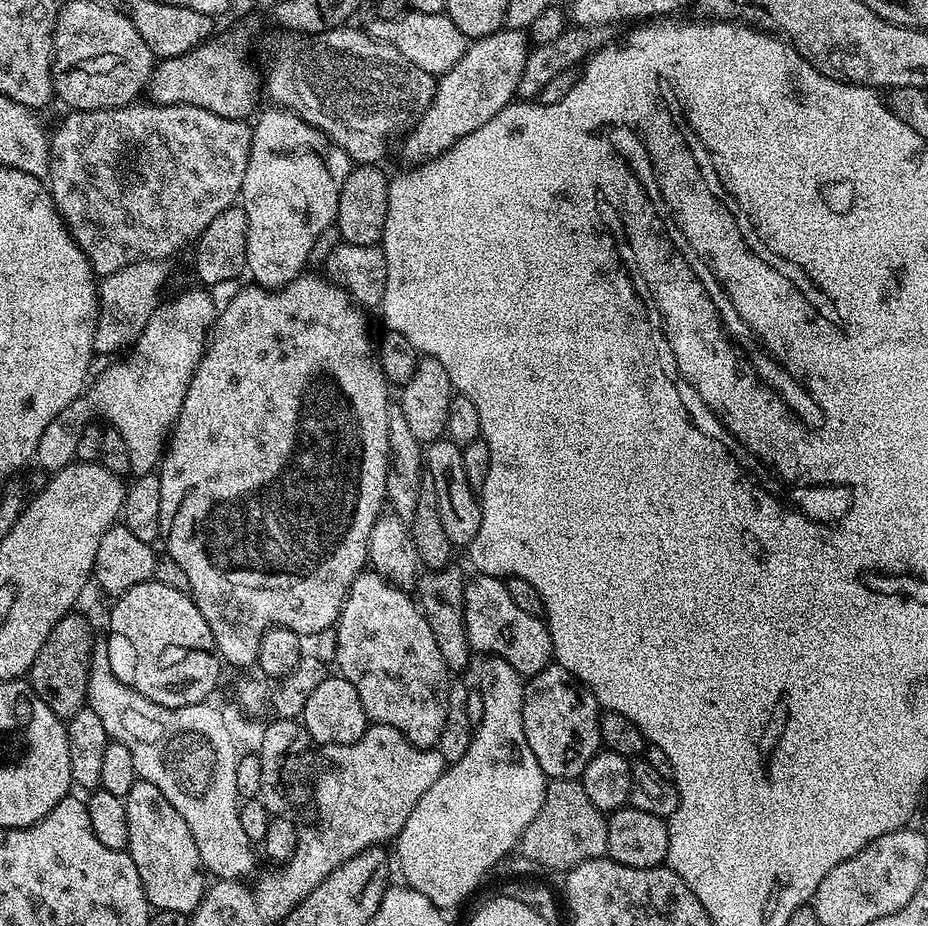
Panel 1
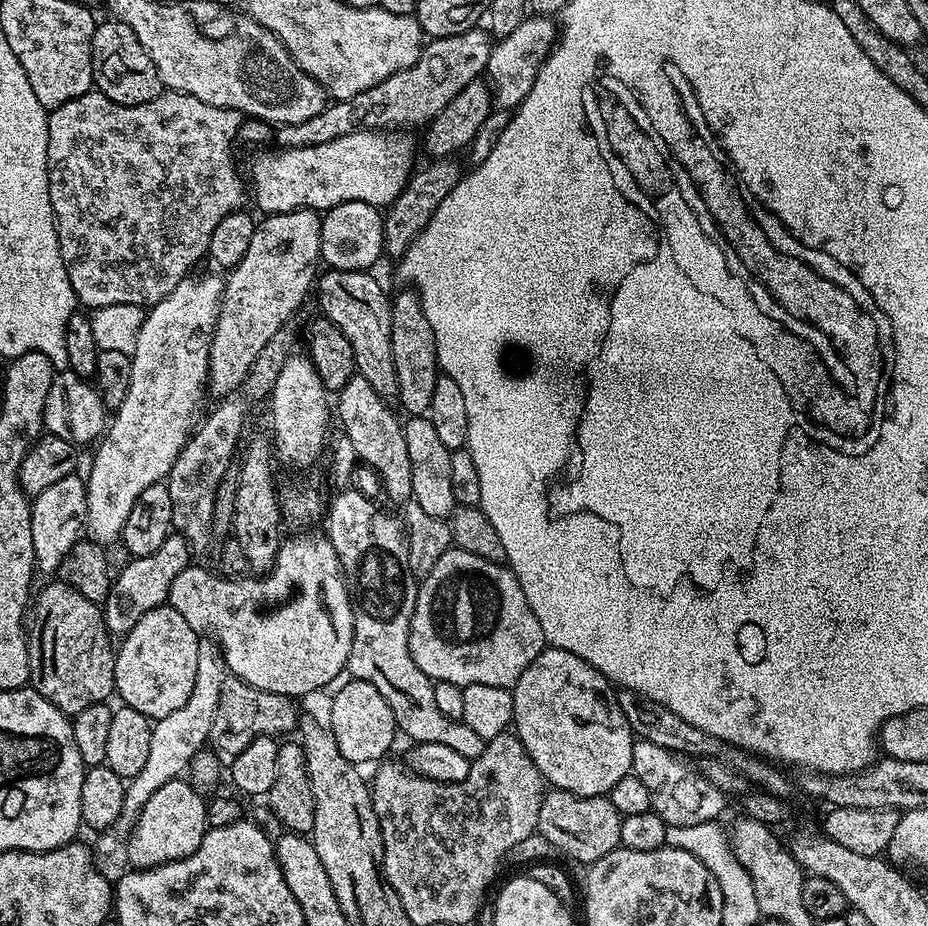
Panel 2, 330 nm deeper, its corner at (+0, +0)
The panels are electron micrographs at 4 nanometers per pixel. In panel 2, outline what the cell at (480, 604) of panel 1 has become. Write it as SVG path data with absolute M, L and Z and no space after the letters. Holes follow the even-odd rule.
M455 546L449 548L446 554L442 554L442 558L438 558L437 564L434 565L434 570L430 570L430 574L426 574L419 581L414 614L410 618L408 641L410 642L410 654L414 662L418 662L418 670L422 670L422 674L426 674L434 682L441 680L442 682L454 682L461 686L481 684L482 686L502 686L506 689L511 689L512 685L518 682L518 678L522 678L522 670L526 670L526 666L530 666L530 662L534 662L534 658L538 658L538 654L542 654L546 647L546 637L542 634L542 626L538 618L534 618L534 610L530 610L530 602L526 602L524 588L517 582L515 572L504 564L495 564L486 558L478 558L478 554L470 554Z

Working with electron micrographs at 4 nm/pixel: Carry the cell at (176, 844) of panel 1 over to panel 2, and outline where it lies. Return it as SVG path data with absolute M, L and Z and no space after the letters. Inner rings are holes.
M187 779L171 780L161 786L156 793L142 806L142 814L138 814L138 822L132 828L132 837L128 839L128 862L133 869L157 868L175 860L186 858L198 850L205 832L208 831L208 806L205 797Z

